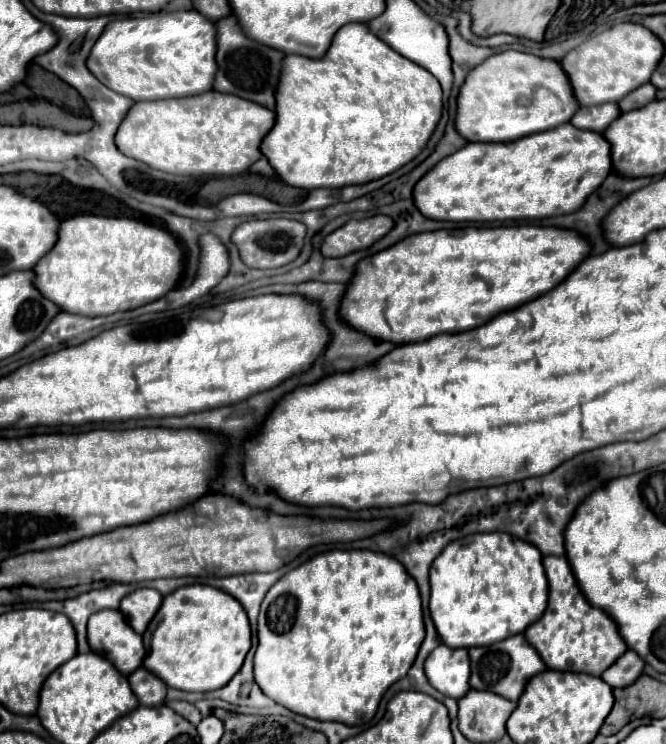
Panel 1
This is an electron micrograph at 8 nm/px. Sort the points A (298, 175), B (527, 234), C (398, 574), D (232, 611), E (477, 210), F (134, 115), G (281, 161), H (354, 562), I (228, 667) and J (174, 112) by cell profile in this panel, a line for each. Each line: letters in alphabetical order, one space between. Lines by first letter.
A G
B
C H
D I
E
F J

